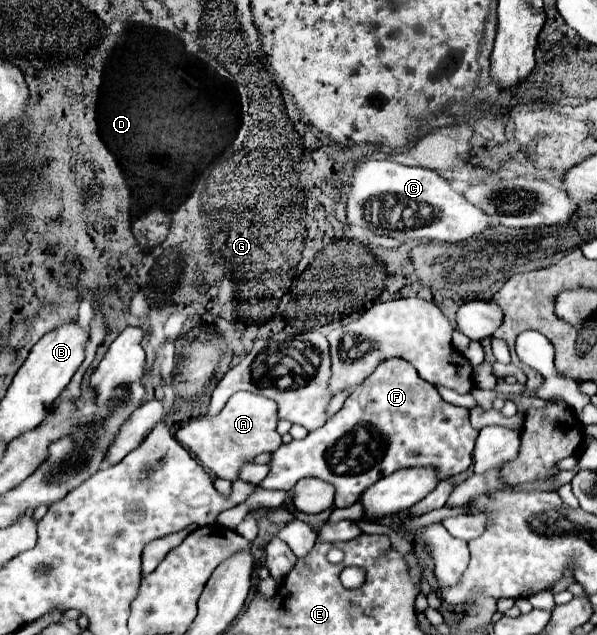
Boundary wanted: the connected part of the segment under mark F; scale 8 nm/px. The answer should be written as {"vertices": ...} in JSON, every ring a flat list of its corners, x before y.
{"vertices":[[388,358,388,360,380,362,378,370,374,370,374,372,370,374,370,378,366,378,360,386,356,386,356,390,346,398,344,406,342,406,322,428,310,432,304,440,292,440,290,444,282,444,282,446,272,454,272,460,270,460,270,464,268,464,268,466,270,466,270,472,268,472,268,476,262,480,260,486,262,486,262,488,268,488,268,490,284,490,284,492,288,492,288,490,292,490,294,484,296,484,298,480,302,480,302,478,320,478,320,480,324,480,324,482,328,482,328,484,334,486,334,490,336,490,336,492,334,492,334,506,336,506,336,508,346,508,346,506,352,506,352,504,358,500,358,494,362,494,362,490,366,490,366,486,372,486,372,484,378,482,380,478,390,476,392,472,402,470,402,468,416,468,416,466,418,466,418,468,430,468,430,466,432,466,432,468,438,472,438,480,446,480,446,478,450,478,450,476,454,476,454,474,464,472,464,470,472,464,472,450,474,450,476,438,478,438,478,430,474,430,474,428,470,426,468,410,466,410,466,408,452,406,452,404,444,402,444,400,440,398,438,390,436,390,434,386,430,386,426,380,418,378,418,372,416,372,406,360,402,360,402,358]]}

